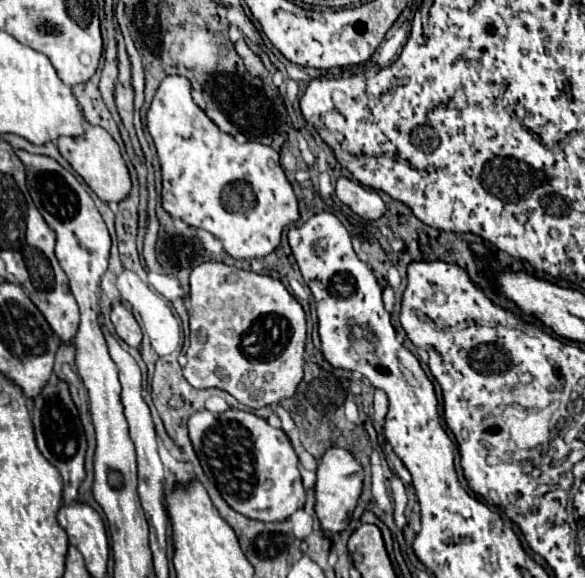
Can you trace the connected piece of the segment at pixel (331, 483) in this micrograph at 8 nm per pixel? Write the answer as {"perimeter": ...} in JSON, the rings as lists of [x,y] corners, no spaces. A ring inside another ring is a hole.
{"perimeter":[[[329,448],[317,466],[315,512],[321,522],[321,528],[327,530],[331,536],[349,526],[349,518],[361,494],[361,486],[363,486],[363,466],[353,458],[353,454],[343,448]]]}

